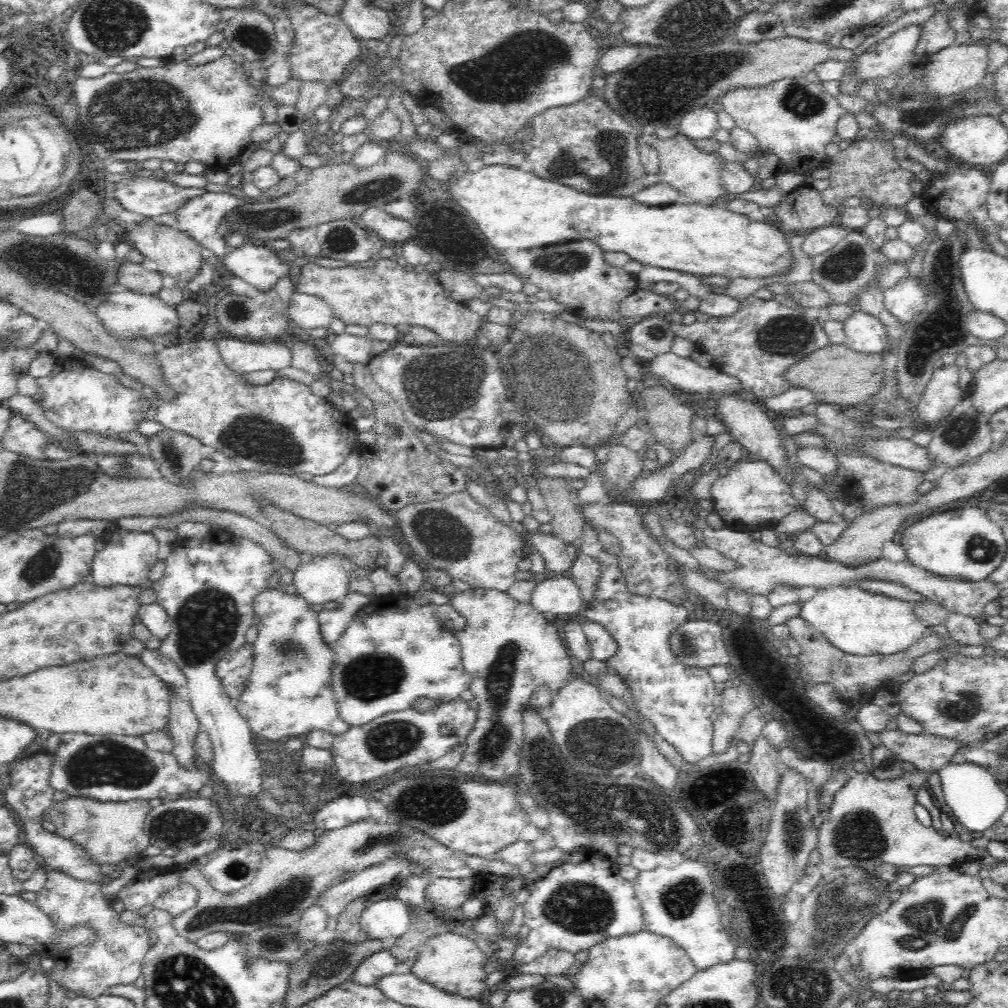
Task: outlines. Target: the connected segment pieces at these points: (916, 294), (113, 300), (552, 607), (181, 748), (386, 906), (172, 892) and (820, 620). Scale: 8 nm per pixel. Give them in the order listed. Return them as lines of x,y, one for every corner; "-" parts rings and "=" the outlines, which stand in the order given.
908,276
882,293
884,308
902,324
908,324
925,305
926,291
919,278
=
125,288
122,292
109,295
96,308
98,308
96,310
98,314
96,315
102,319
102,323
114,335
120,335
120,337
138,335
138,337
149,338
150,336
154,336
154,334
174,332
178,326
174,307
162,302
159,295
156,294
142,294
138,291
=
566,576
537,581
530,603
540,614
555,619
560,618
560,614
583,610
585,606
576,583
=
174,694
170,700
170,722
168,735
172,739
172,754
182,770
192,770
197,762
196,736
198,736
199,720
192,710
191,704
=
378,900
364,910
360,916
359,927
369,940
398,940
409,930
411,916
400,900
=
183,880
162,894
152,906
168,912
170,917
177,918
180,914
194,909
199,902
199,891
195,883
=
858,585
818,589
809,601
803,603
801,617
812,629
824,635
824,638
836,648
853,655
894,654
910,648
912,644
920,640
929,631
925,622
914,612
911,602
876,594
869,590
864,590

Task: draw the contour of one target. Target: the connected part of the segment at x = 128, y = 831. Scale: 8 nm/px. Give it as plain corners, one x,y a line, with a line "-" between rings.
71,797
52,804
47,814
55,826
55,833
65,840
83,848
85,855
96,864
115,866
120,862
135,862
142,858
149,846
149,837
145,834
145,818
150,812
150,801
100,802
90,798

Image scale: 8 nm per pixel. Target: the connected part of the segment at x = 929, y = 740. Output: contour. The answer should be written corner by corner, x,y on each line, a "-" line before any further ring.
897,728
879,732
881,744
897,754
904,762
912,762
918,771
934,774
952,764
953,754
960,744
953,740
922,734
906,734

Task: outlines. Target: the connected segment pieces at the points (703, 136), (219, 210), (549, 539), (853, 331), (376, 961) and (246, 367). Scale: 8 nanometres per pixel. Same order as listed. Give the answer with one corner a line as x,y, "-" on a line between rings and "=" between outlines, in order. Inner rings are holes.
710,105
690,110
682,118
682,124
680,124
681,134
708,144
711,144
714,132
719,129
717,114
710,109
=
206,192
204,196
186,198
184,203
175,210
175,227
190,235
201,249
206,248
206,250
212,252
214,257
222,258
229,248
225,244
224,237
222,237
222,233
218,231
218,228
222,223
222,218
230,211
235,210
241,202
239,198
224,192
=
534,530
531,536
531,545
546,559
546,568
554,572
565,572
571,565
571,559
564,551
566,544
552,533
544,534
=
855,310
844,322
844,342
850,350
862,354
878,354
887,346
887,334
876,317
=
384,950
383,952
370,956
370,958
366,958
366,960
356,968
350,979
358,986
376,987
376,984
378,984
382,978
394,974
394,967
396,965
396,959
392,956
391,952
=
222,334
216,343
223,363
238,374
277,371
289,366
291,359
290,347
284,342
251,342

